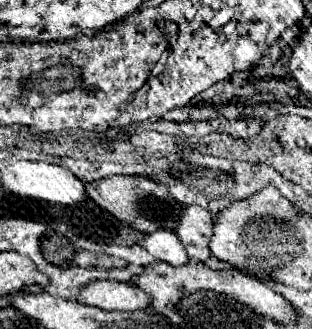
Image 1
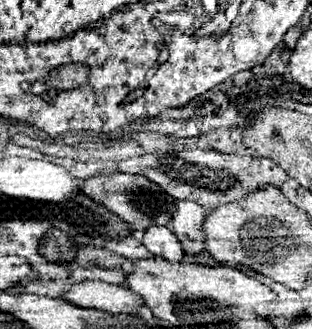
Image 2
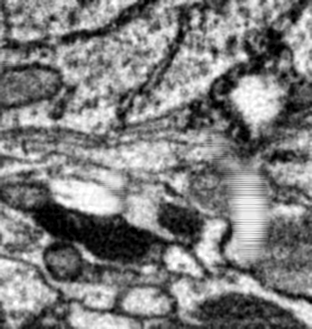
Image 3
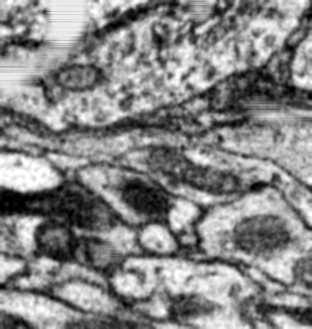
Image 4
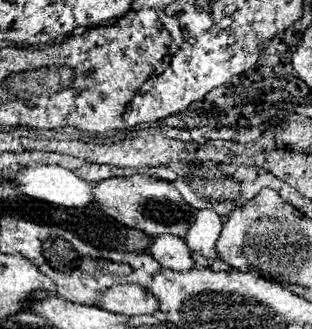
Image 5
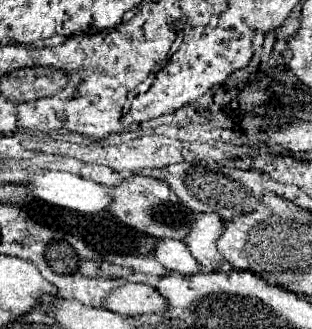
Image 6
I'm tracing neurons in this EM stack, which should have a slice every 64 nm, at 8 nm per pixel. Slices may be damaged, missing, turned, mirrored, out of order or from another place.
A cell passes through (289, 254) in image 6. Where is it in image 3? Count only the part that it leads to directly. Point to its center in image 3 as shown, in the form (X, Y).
(291, 250)

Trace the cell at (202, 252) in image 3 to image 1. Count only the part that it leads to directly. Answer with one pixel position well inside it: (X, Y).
(195, 230)

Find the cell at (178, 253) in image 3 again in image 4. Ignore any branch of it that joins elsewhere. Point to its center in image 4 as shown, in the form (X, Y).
(155, 238)

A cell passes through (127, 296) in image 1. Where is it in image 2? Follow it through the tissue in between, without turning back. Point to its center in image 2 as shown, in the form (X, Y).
(89, 295)

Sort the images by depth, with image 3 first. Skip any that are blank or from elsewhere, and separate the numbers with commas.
3, 6, 5, 1, 2, 4

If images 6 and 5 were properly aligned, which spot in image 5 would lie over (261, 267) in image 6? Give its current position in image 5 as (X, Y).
(263, 266)

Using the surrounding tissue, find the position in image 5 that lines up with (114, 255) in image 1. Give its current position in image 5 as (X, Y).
(115, 256)

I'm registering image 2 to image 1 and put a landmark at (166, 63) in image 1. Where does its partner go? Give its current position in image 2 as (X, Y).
(165, 63)

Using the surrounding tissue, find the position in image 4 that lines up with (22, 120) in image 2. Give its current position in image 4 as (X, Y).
(23, 118)

